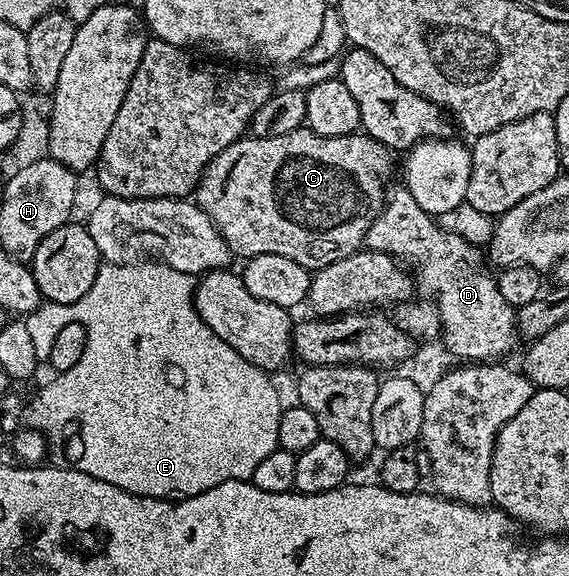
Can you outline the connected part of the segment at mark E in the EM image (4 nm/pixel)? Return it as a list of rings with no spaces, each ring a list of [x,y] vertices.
[[[143,259],[140,265],[130,264],[100,264],[97,279],[93,279],[93,287],[77,299],[72,305],[44,304],[41,313],[47,317],[59,317],[62,313],[67,321],[80,321],[87,332],[85,351],[69,371],[52,376],[52,381],[32,399],[27,405],[26,424],[42,433],[48,446],[63,457],[68,466],[85,475],[93,475],[93,479],[101,479],[101,483],[113,483],[113,487],[121,487],[133,495],[142,497],[170,498],[178,495],[180,498],[192,497],[201,491],[209,491],[209,487],[217,487],[217,483],[226,481],[250,481],[253,471],[257,471],[261,459],[279,448],[277,427],[283,414],[284,402],[279,402],[279,393],[271,382],[272,374],[266,369],[259,369],[251,361],[246,361],[234,344],[228,343],[218,333],[203,321],[202,315],[195,309],[194,296],[197,281],[192,274],[170,269],[159,259]]]

